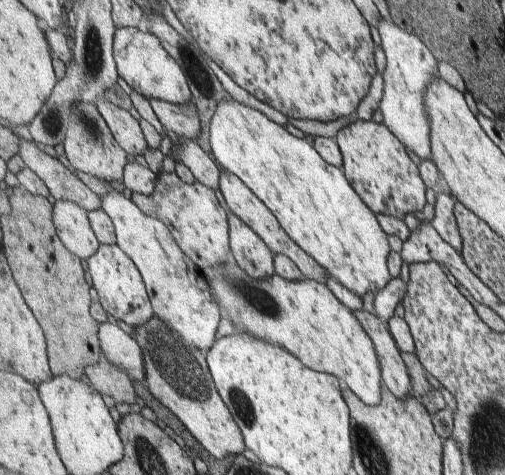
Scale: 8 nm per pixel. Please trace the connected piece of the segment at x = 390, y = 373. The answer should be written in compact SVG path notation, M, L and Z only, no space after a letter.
M363 309L355 311L362 328L371 336L379 362L384 384L398 397L412 394L411 376L402 353L392 338L388 325L380 321L374 314Z

